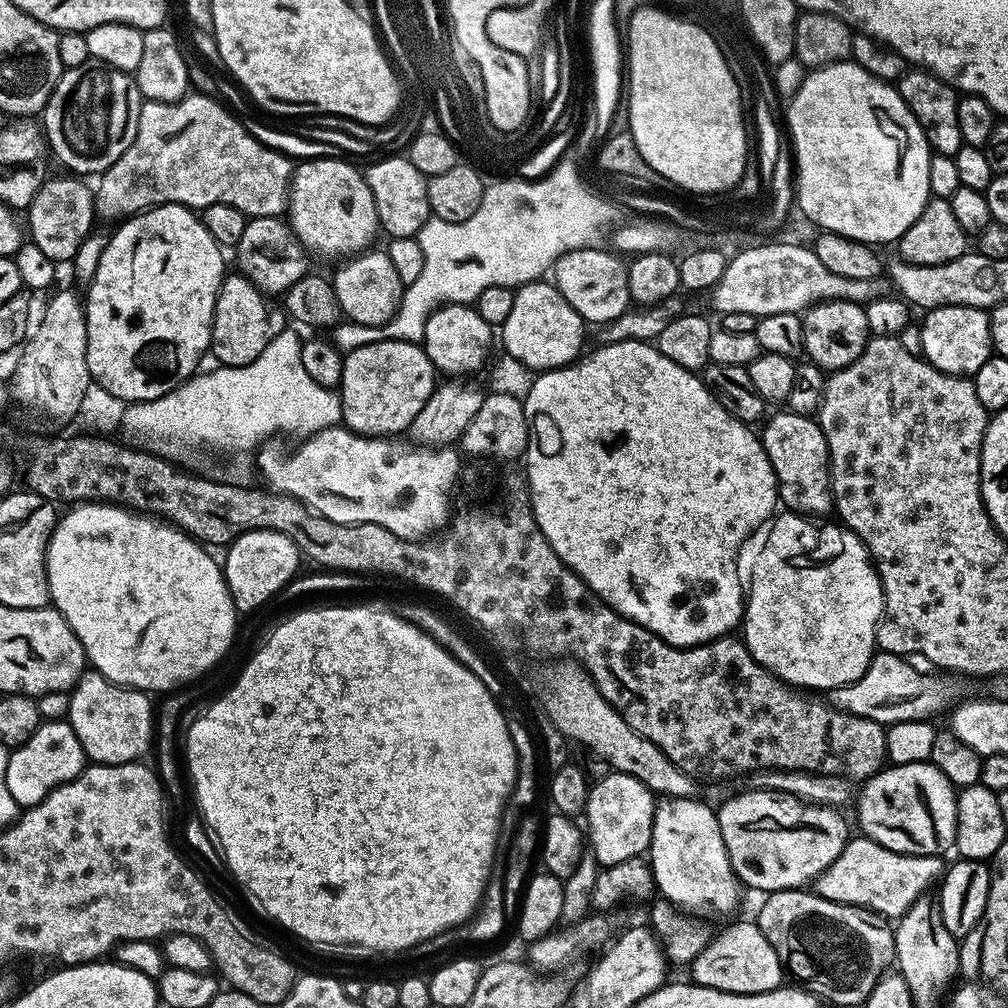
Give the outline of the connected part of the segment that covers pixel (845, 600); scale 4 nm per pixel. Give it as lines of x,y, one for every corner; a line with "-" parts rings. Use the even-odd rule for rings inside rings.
784,510
767,525
767,528
769,527
768,537
765,538
764,545
761,546
760,553
757,554
756,561
752,564
752,581
749,584
747,581
746,584
746,603
742,617
742,629
744,628
742,639
748,645
748,652
751,656
763,668
768,669
775,676
779,676
785,684
795,686
800,690
809,690
808,688
829,690
831,688
845,687
847,684
853,684
868,672
868,667
878,648
876,643
876,629
879,628
880,621
884,616
884,588
880,585
880,574
877,565
868,554
868,547
851,530
843,533
845,536
840,540
841,548
837,556
830,557
825,564
812,564
812,555
820,548
820,532
808,520
811,519
807,515
791,510

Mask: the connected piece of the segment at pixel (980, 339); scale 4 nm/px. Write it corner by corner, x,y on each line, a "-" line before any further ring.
947,304
941,308
931,309
925,316
928,317
920,324
924,347
922,355
938,371
947,372
950,376
971,378
978,370
982,370
982,362
994,355
988,312
985,309

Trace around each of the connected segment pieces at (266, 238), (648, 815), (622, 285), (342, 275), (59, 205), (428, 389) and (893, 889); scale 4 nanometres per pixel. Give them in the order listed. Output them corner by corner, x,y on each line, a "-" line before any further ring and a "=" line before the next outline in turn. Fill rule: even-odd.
253,216
249,219
242,242
234,249
236,264
241,275
244,275
254,286
265,294
283,294
294,282
309,275
309,249
305,248
296,233
292,231
291,223
279,216
=
612,770
608,777
589,787
586,838
600,866
626,862
635,856
643,857
651,849
656,805
652,791
625,772
=
600,246
579,248
559,256
554,265
554,283
562,298
566,298
570,306
574,306
574,310
585,322
592,323
593,320
593,325
596,326
607,324
630,308
625,261
619,255
608,252
603,252
=
365,250
345,259
348,261
337,270
336,276
331,277
331,282
341,313
351,323
382,326
388,324
390,318
394,318
406,286
398,278
398,270
394,270
394,262
390,262
387,251
372,251
=
72,174
64,176
53,175
45,179
44,185
34,194
34,198
28,204
26,215
26,232
30,237
31,243
46,254
46,258
57,262
75,261
78,254
78,246
87,236
94,231
94,222
97,223
96,198
91,187
87,188
83,179
77,178
=
383,340
366,346
358,346
353,352
344,356
342,378
338,395
340,398
340,418
343,427
357,436
369,438
396,438
399,432
407,433
411,429
414,418
418,418
418,410
426,406
433,392
438,387
438,369
430,362
420,344
412,344
408,340
=
860,834
849,839
844,845
842,854
816,878
814,891
816,895
826,898
830,902
849,905
857,910
867,910
880,916
906,916
916,901
919,901
924,891
935,885
945,871
945,861
939,856
907,856
898,854
894,850
886,850
878,842
869,840

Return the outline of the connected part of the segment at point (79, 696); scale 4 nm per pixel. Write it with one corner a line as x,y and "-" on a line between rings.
95,670
85,671
71,689
68,697
67,723
71,724
74,734
78,734
78,742
82,742
84,755
89,761
98,764
130,764
141,759
144,751
149,751
154,740
154,704
151,704
149,693
138,688
126,688
107,680
102,673

